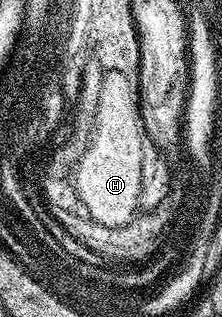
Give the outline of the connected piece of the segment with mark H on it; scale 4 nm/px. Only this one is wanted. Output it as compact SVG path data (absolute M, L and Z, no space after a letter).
M112 72L101 74L99 92L98 118L95 120L95 132L91 136L90 146L83 153L82 159L71 171L71 185L77 193L77 202L90 218L94 218L100 226L123 228L139 210L139 160L143 149L145 129L141 123L141 104L139 91L131 88L129 82Z

